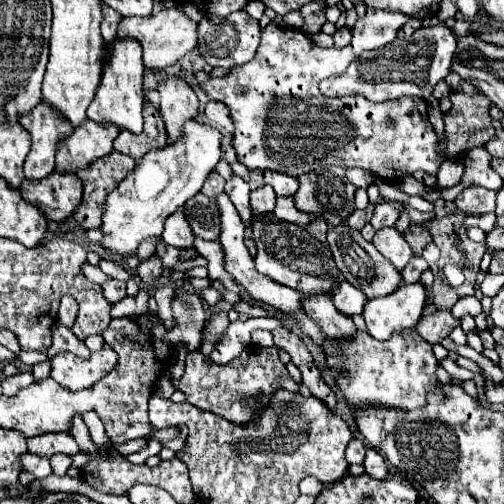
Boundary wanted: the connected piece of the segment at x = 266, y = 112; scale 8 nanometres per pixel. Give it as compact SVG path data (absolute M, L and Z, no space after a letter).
M367 9L365 17L359 17L355 27L353 27L353 39L347 47L343 49L321 49L315 45L303 31L293 31L287 27L281 27L277 23L269 23L265 29L261 29L261 43L257 47L257 55L253 61L233 67L227 75L209 79L201 83L201 89L213 99L221 101L229 107L229 117L233 121L233 149L237 153L237 159L247 167L247 169L269 169L277 173L285 173L291 177L299 177L301 173L309 173L313 169L313 163L319 165L339 165L343 169L349 167L359 167L365 169L385 181L399 181L405 175L413 175L415 171L425 171L429 175L437 175L439 165L443 159L449 157L461 157L465 151L473 147L483 147L493 135L495 129L491 125L489 117L489 107L491 101L485 95L465 95L465 93L453 93L453 111L447 113L445 119L445 155L437 153L439 141L437 135L427 121L427 107L425 101L419 99L419 105L405 105L403 111L403 121L395 121L393 125L389 121L383 121L373 113L373 103L371 101L353 101L351 97L343 99L329 99L323 97L319 91L319 81L329 77L329 71L345 71L353 59L361 55L361 51L367 49L379 49L391 43L397 37L397 31L407 23L409 17L401 13L389 13L381 9Z

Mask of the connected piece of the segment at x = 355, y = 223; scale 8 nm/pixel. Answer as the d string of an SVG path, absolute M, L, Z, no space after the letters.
M369 205L369 207L363 209L363 211L353 211L353 215L349 217L347 225L349 225L351 229L363 229L363 227L369 223L371 215L373 215L373 205Z

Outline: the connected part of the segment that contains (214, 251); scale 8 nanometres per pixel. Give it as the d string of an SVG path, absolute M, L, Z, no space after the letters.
M195 237L194 248L199 255L203 256L208 261L209 278L213 281L219 279L223 286L233 292L239 292L238 284L233 280L232 276L224 269L224 252L220 243L215 241L204 241L201 238Z

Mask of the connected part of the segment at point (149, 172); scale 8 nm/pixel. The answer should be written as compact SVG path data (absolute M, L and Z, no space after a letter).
M187 121L183 137L163 149L145 153L145 157L137 161L135 169L121 181L121 185L109 193L105 201L105 213L101 217L103 223L99 227L105 235L101 245L109 249L109 253L129 257L137 251L141 241L159 237L165 219L201 191L207 175L213 171L219 159L221 133L203 125L201 121Z

